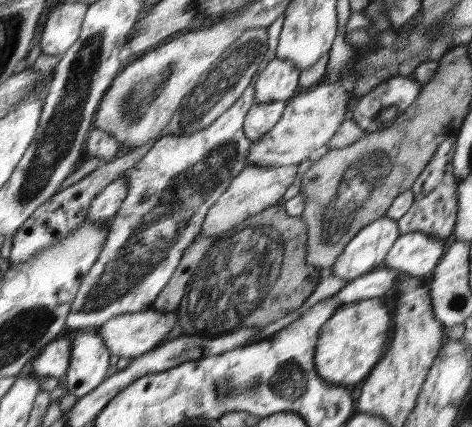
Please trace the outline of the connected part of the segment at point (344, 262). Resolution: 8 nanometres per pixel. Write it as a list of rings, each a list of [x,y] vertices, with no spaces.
[[[382,217],[352,238],[348,246],[332,264],[333,276],[349,281],[367,275],[383,264],[393,243],[400,238],[399,222]]]

